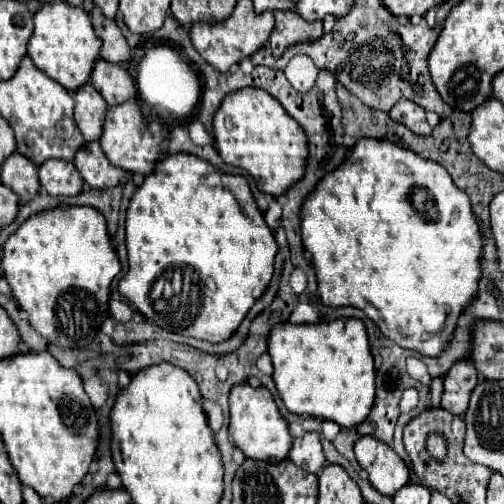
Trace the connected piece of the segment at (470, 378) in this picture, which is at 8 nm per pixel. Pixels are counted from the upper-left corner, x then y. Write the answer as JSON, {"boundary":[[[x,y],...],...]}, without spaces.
{"boundary":[[[459,360],[453,364],[449,374],[445,376],[445,392],[443,392],[443,408],[451,414],[463,416],[469,406],[471,390],[477,386],[479,376],[471,360]]]}

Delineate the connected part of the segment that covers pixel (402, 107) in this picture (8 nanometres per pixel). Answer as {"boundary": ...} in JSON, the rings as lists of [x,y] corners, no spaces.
{"boundary":[[[399,100],[389,110],[389,116],[391,116],[391,120],[405,124],[415,134],[421,134],[421,136],[431,134],[431,126],[425,120],[425,110],[415,106],[415,102],[411,102],[411,100]]]}

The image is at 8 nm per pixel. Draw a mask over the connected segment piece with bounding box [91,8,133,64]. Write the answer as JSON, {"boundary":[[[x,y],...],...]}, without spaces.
{"boundary":[[[99,8],[93,10],[91,18],[93,18],[95,32],[99,32],[99,38],[103,40],[101,58],[107,60],[107,62],[113,62],[113,64],[129,62],[133,58],[133,54],[131,54],[131,48],[127,46],[125,36],[121,34],[117,22],[115,20],[107,20]]]}

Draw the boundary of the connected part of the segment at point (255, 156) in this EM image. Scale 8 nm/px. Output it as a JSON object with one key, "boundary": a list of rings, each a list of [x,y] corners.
{"boundary":[[[255,88],[237,90],[235,94],[229,94],[213,118],[213,130],[215,130],[215,148],[219,150],[223,162],[247,170],[255,178],[257,188],[261,192],[281,196],[303,178],[307,162],[305,130],[283,110],[283,106],[279,106],[279,102],[275,102],[275,98],[271,98],[271,94]]]}

